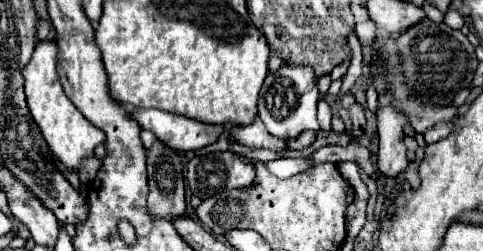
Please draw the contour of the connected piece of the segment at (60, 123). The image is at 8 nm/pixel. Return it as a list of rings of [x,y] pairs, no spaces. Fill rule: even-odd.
[[[39,41],[31,61],[21,71],[25,79],[25,95],[27,95],[27,107],[41,129],[49,149],[55,153],[55,157],[71,169],[77,169],[77,165],[93,155],[95,147],[105,141],[105,133],[97,129],[93,123],[89,123],[77,107],[69,101],[69,97],[63,93],[59,75],[57,75],[57,45],[55,41]]]

